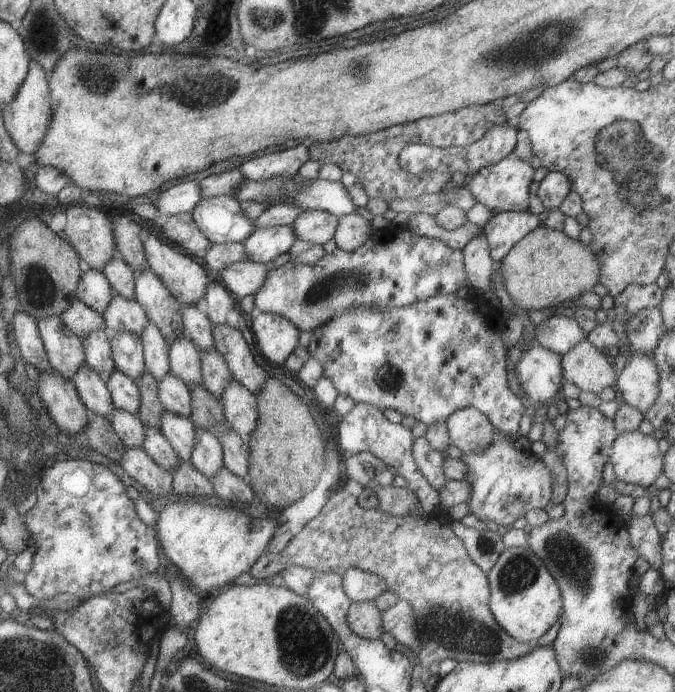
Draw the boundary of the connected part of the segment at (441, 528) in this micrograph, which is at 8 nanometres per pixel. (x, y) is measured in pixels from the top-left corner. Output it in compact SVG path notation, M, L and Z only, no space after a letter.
M339 490L331 494L323 504L319 514L292 535L285 548L277 555L263 553L249 568L253 578L261 580L285 570L287 566L300 566L314 572L332 572L343 576L347 568L358 568L375 574L383 580L387 591L398 599L409 602L417 620L417 638L421 642L418 650L420 667L427 669L433 662L451 658L455 662L492 663L502 660L513 660L525 656L533 650L534 644L517 642L495 622L489 610L489 583L486 573L468 557L463 542L453 534L451 520L445 512L427 514L422 508L415 508L419 516L407 514L404 517L388 515L378 509L363 509L357 505L347 491Z

